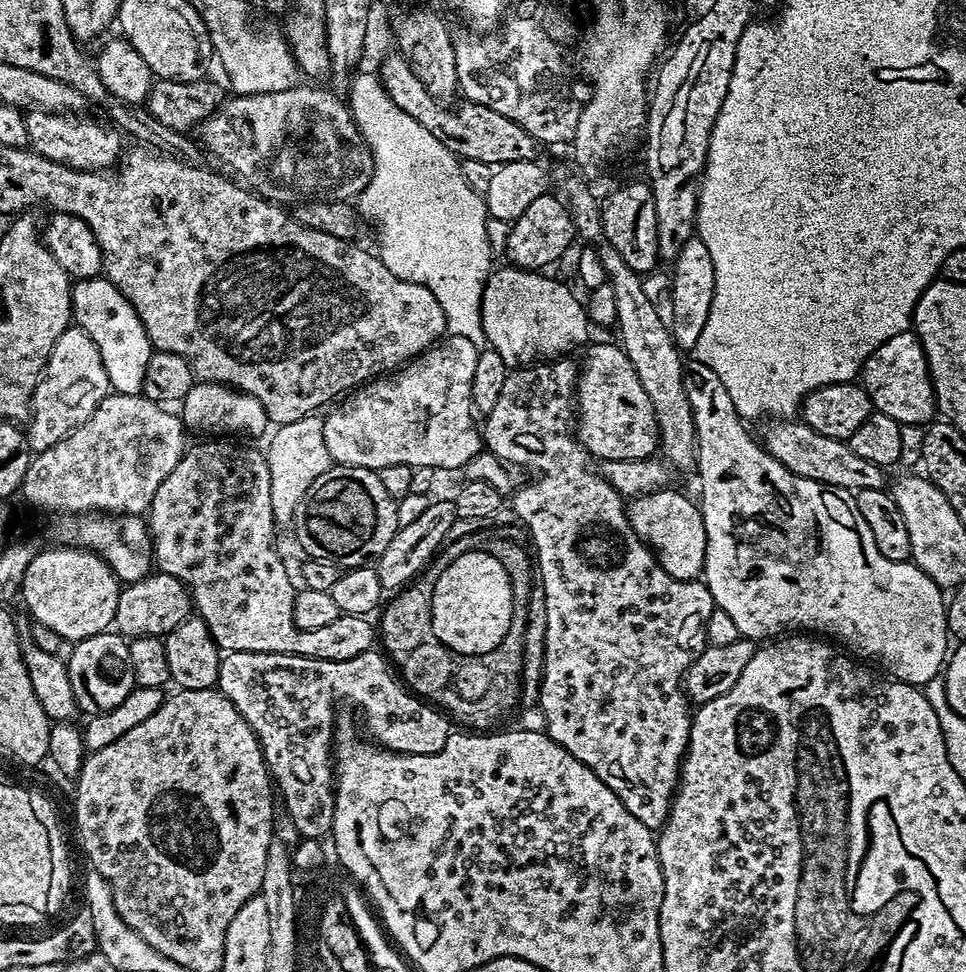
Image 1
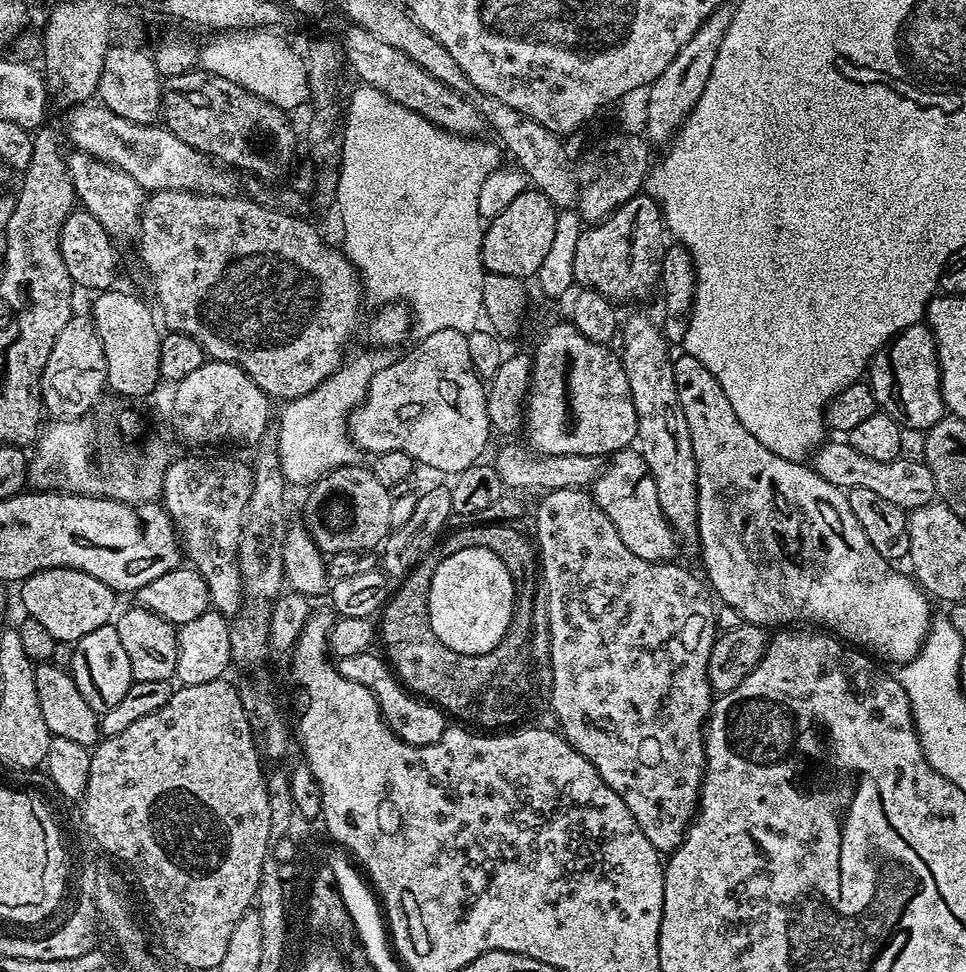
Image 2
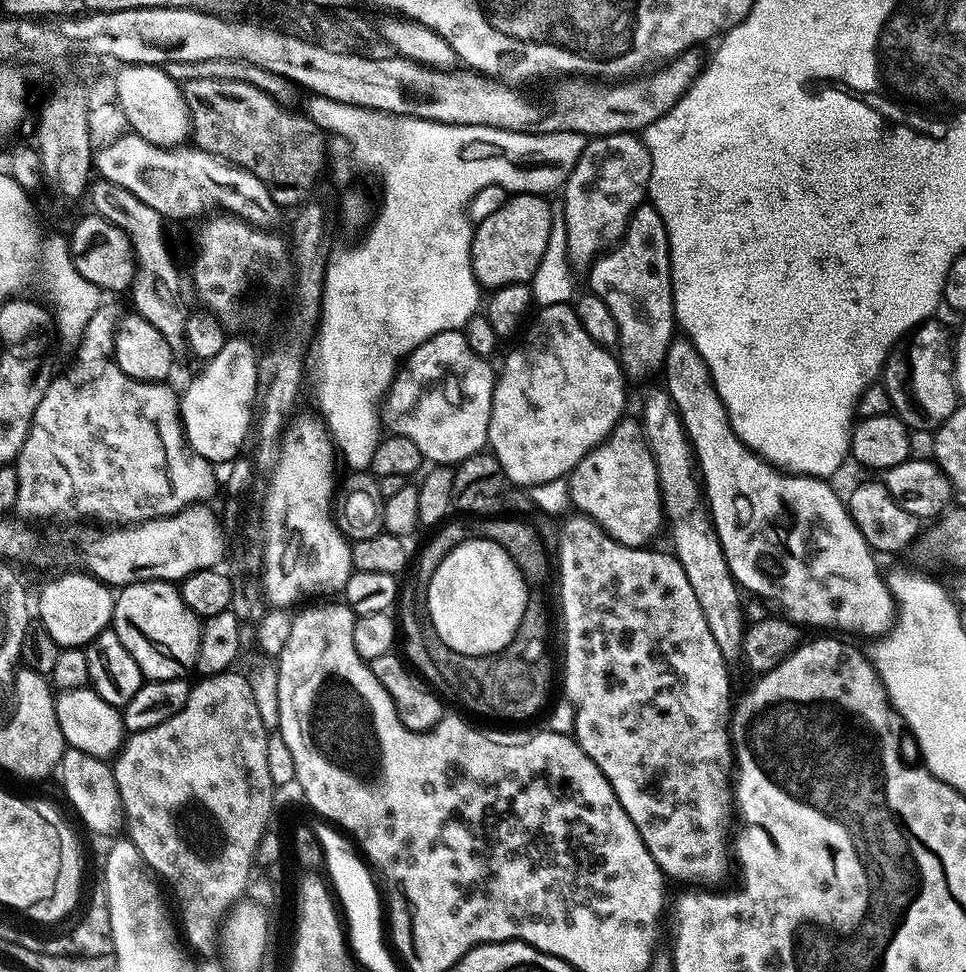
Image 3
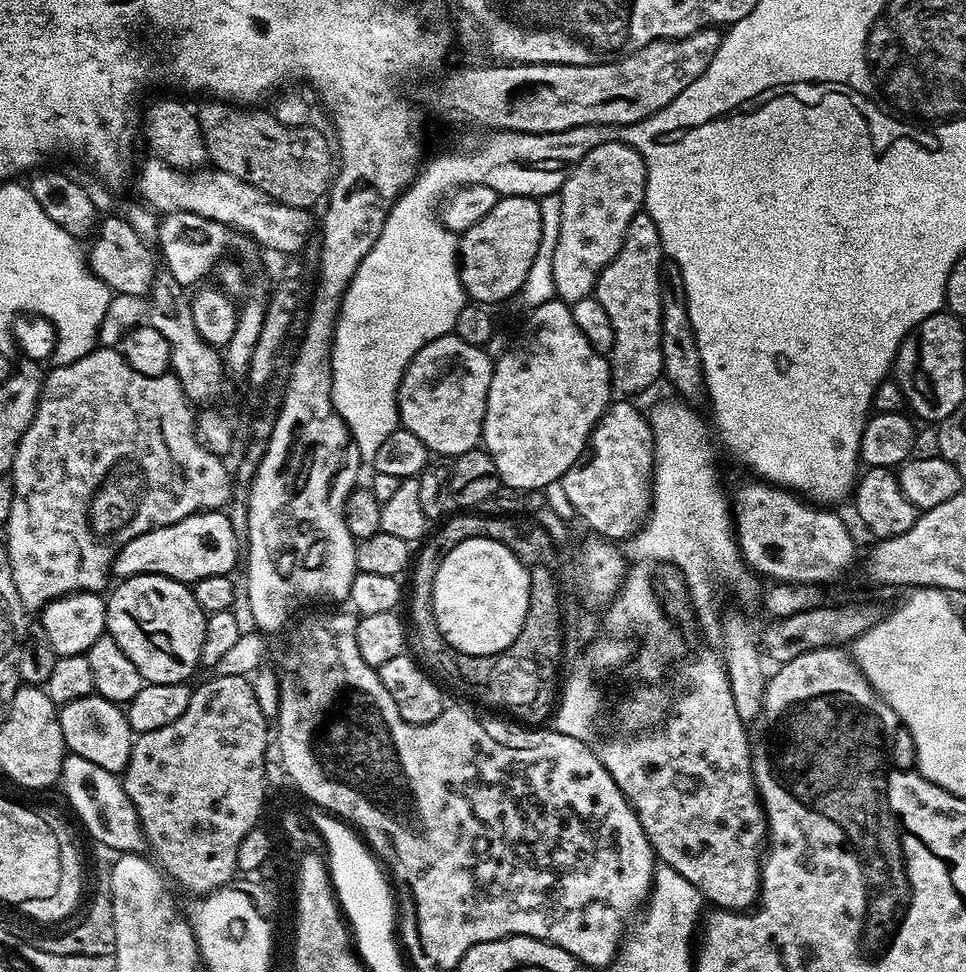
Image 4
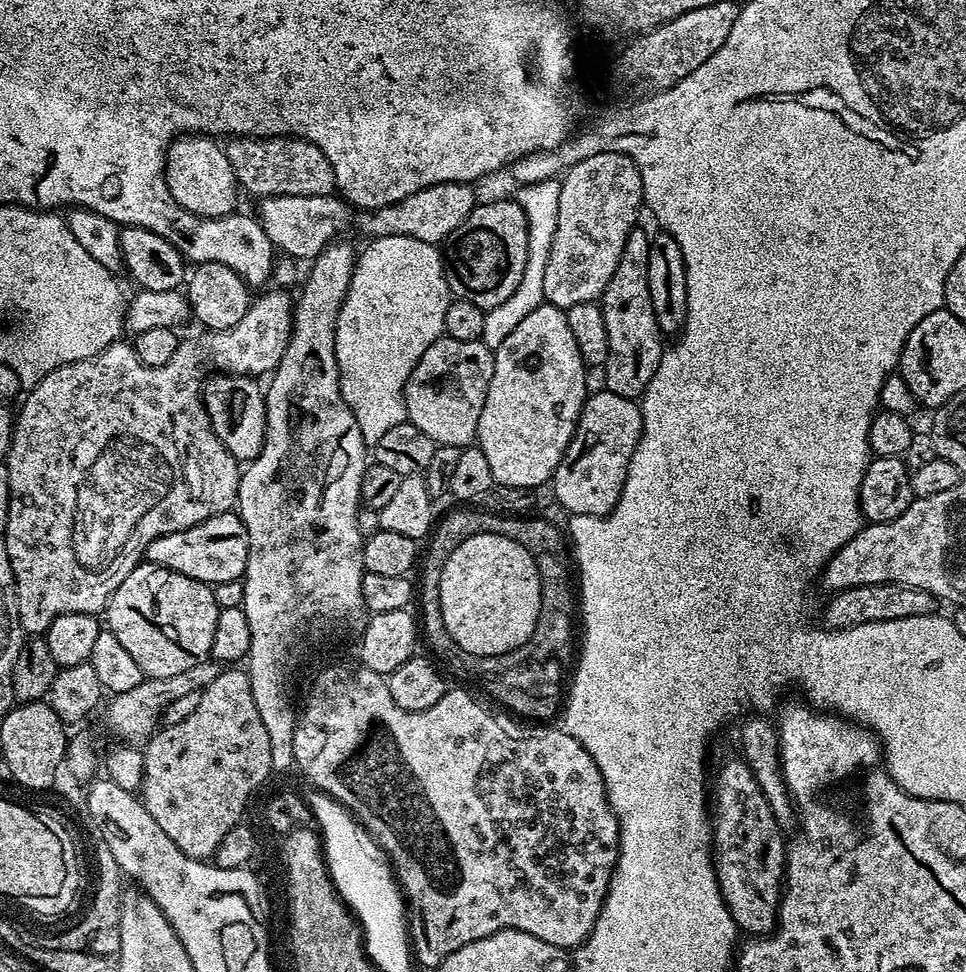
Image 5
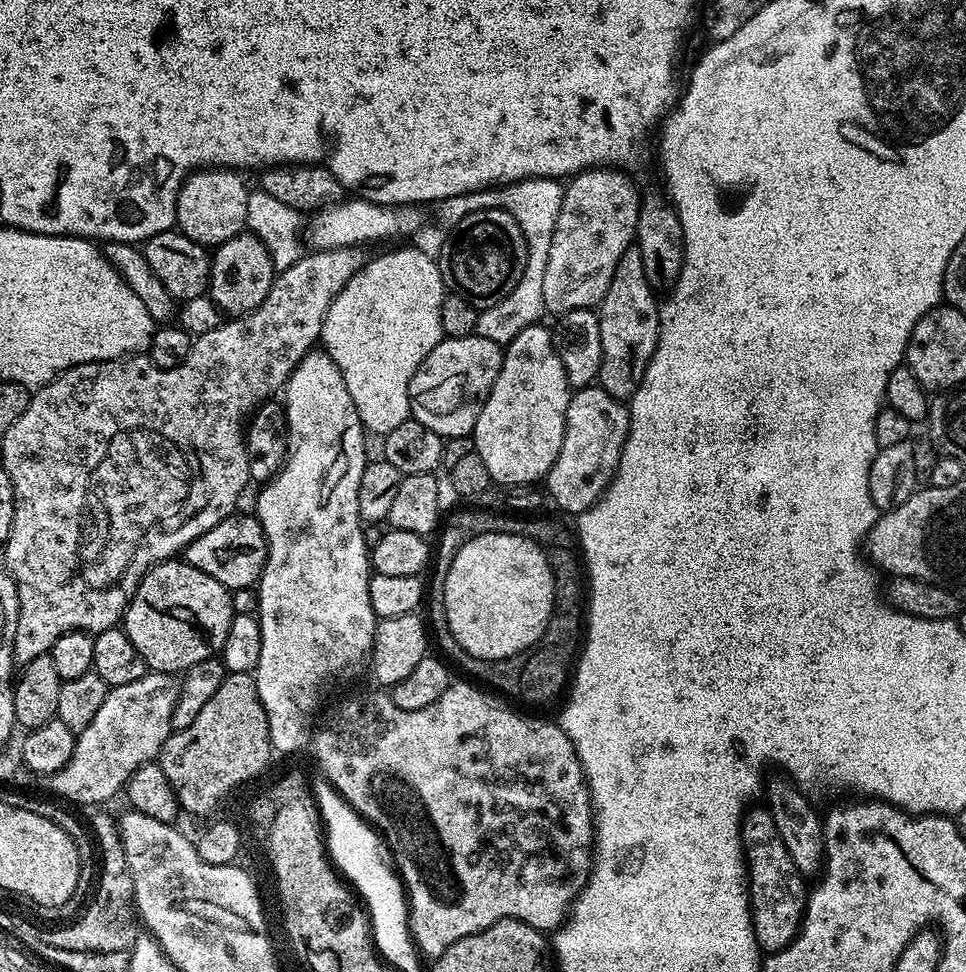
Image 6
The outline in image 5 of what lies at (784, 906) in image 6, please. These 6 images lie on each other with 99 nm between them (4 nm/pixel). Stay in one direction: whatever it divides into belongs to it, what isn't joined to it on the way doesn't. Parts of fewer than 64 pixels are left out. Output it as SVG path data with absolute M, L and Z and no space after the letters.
M737 758L720 768L720 777L714 780L714 863L718 886L722 890L722 898L734 918L737 929L741 933L749 932L752 938L767 936L776 928L780 919L780 897L784 887L784 870L786 867L786 836L774 818L774 810L770 810L770 802L766 802L766 794L762 794L758 782L743 759Z

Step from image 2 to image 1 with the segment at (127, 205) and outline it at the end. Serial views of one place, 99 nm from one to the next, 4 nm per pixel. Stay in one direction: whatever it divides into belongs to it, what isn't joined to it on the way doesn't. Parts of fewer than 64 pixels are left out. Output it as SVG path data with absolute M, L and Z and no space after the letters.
M32 110L25 115L24 121L32 151L59 164L69 164L71 168L87 172L98 172L113 167L121 159L121 133L107 123L104 125L91 120L88 114Z

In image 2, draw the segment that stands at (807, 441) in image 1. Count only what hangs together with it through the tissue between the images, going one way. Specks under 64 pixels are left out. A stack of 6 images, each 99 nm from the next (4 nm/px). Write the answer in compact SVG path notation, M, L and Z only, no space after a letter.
M829 439L816 449L814 471L822 478L826 478L826 482L830 482L834 487L845 490L850 488L871 490L908 512L935 501L937 495L934 476L928 464L921 459L910 460L907 456L901 456L890 462L875 461L874 458L867 458L866 454L854 450L854 446L850 446L843 439L832 439L836 440Z

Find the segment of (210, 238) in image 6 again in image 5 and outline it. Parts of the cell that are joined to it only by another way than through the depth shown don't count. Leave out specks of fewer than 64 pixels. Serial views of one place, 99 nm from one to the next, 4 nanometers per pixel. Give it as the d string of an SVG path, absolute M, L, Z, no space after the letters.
M188 134L177 139L164 158L165 184L173 195L174 202L192 215L206 219L218 219L237 211L236 192L238 185L230 158L213 137L203 134Z

